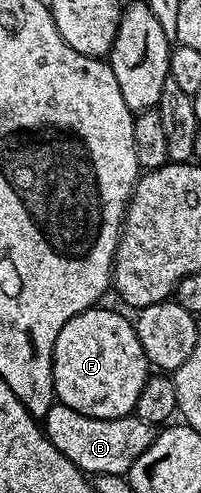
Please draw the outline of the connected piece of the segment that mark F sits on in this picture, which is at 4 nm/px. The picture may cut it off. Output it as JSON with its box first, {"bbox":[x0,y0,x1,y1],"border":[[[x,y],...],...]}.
{"bbox":[52,310,150,418],"border":[[[84,310],[66,320],[58,340],[54,340],[52,379],[59,405],[74,408],[74,412],[95,418],[127,418],[136,409],[138,392],[150,377],[150,365],[136,335],[135,325],[116,310]]]}

